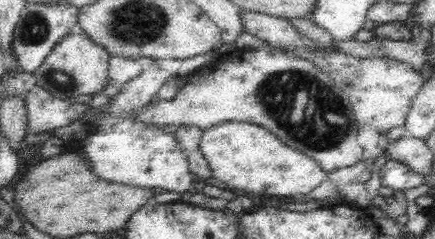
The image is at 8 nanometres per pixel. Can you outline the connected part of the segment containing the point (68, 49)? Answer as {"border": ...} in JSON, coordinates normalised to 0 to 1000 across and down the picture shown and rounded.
{"border":[[[156,130],[136,159],[106,226],[101,259],[71,310],[83,335],[83,364],[92,364],[129,414],[163,418],[184,397],[237,393],[248,360],[248,251],[253,230],[202,155],[184,138]]]}

